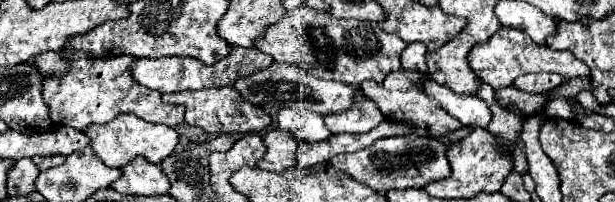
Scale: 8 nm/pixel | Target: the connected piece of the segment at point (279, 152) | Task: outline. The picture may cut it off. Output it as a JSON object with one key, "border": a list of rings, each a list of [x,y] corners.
{"border":[[[275,128],[269,134],[265,134],[263,142],[267,146],[267,152],[257,164],[257,168],[267,172],[287,172],[297,168],[297,162],[295,162],[297,138],[291,132],[283,132]]]}

